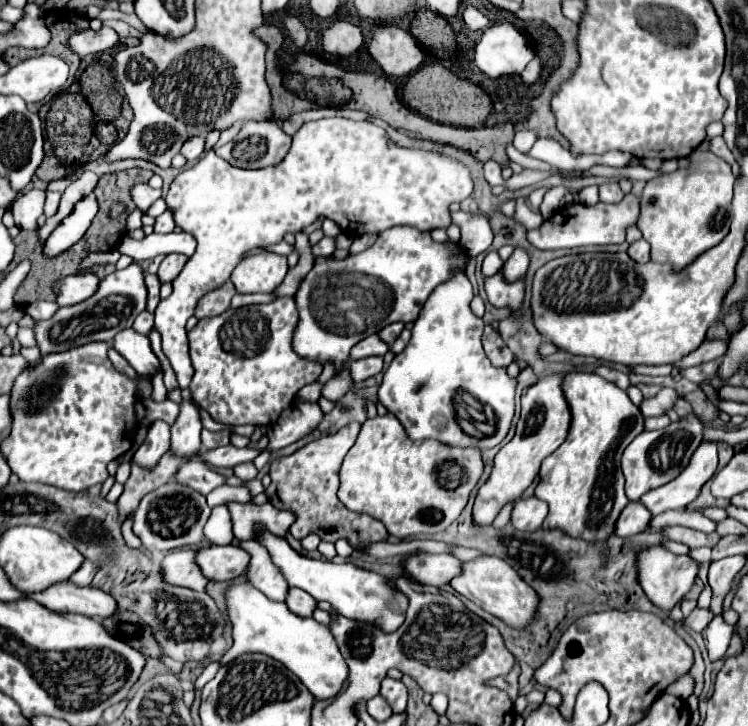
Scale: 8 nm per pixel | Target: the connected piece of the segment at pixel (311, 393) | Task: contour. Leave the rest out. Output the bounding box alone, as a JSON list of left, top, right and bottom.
[297,382,323,402]

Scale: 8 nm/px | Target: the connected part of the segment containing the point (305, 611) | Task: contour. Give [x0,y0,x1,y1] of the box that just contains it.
[285,588,317,618]

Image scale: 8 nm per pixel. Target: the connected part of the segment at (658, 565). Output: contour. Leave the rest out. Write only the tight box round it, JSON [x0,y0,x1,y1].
[639,548,699,612]

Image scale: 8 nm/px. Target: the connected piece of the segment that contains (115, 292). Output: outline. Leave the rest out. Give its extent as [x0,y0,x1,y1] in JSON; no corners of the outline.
[35,262,147,354]

